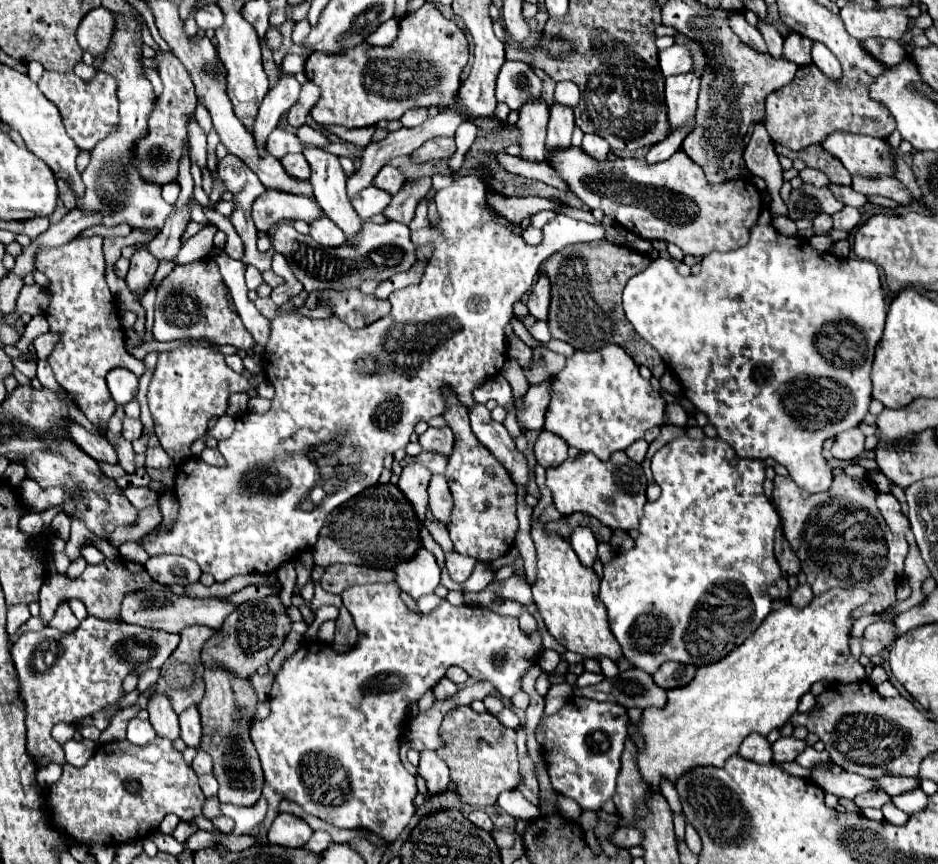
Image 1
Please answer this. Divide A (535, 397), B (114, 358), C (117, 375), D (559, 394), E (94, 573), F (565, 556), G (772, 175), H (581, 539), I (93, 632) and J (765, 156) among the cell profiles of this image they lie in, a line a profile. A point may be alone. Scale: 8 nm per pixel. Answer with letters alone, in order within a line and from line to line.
A
B
C
D
E
F
G J
H
I

